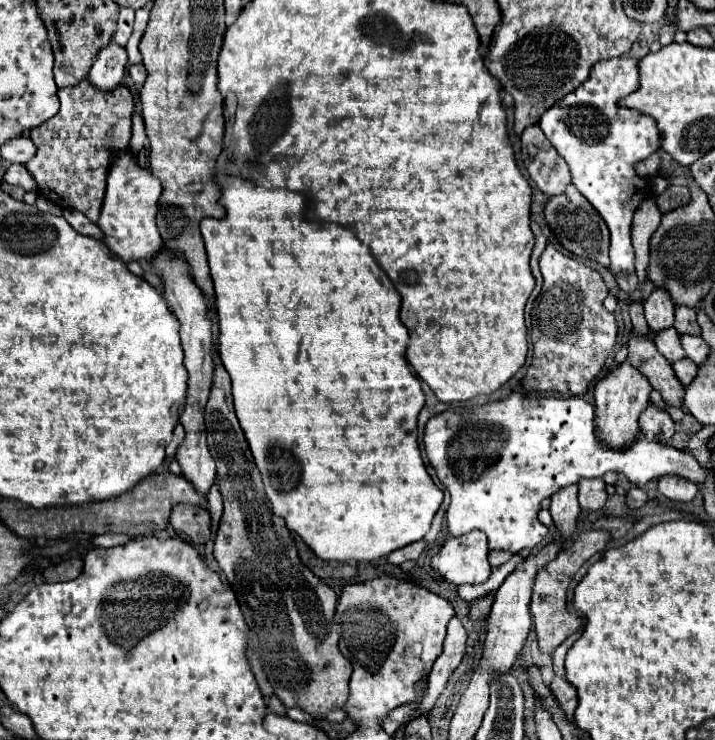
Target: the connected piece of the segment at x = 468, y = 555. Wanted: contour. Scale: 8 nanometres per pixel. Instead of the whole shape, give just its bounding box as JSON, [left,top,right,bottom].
[431,531,491,585]

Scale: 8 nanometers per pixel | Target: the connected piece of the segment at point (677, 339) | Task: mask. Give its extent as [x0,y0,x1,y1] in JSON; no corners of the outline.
[655,327,685,363]

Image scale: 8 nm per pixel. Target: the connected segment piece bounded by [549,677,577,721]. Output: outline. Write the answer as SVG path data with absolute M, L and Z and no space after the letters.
M555 677L549 689L551 689L555 701L559 703L559 707L565 711L565 717L569 721L573 721L575 707L577 707L577 691L575 691L575 687L569 681L565 681L563 677Z

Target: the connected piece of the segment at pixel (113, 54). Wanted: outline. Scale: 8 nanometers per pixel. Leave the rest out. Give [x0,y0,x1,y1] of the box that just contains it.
[87,45,127,91]

